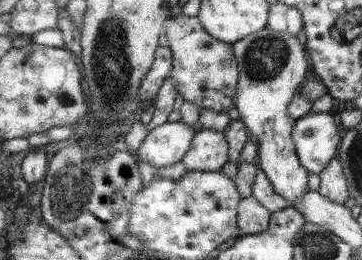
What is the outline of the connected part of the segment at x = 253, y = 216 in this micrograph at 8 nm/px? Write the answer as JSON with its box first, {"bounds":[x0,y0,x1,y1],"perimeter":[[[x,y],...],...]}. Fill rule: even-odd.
{"bounds":[238,196,271,235],"perimeter":[[[251,196],[241,200],[238,208],[238,223],[245,235],[261,234],[269,230],[271,217],[271,211],[263,206],[258,198]]]}

